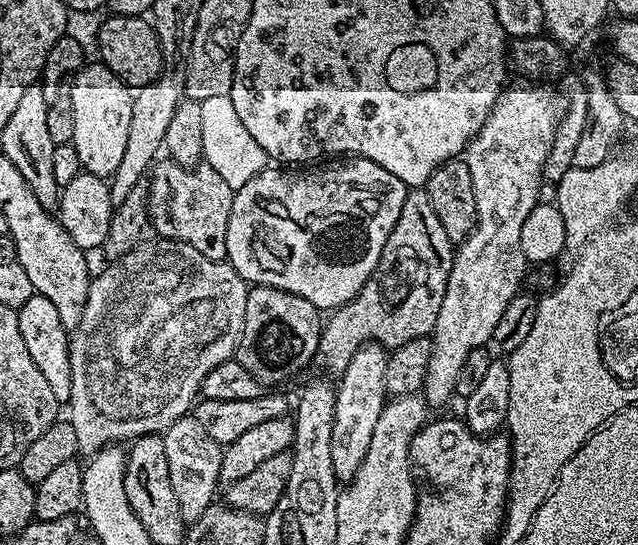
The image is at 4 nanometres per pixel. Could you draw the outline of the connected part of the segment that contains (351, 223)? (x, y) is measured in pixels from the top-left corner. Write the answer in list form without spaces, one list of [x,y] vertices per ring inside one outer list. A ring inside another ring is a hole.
[[[358,155],[348,156],[346,159],[339,159],[336,165],[327,165],[324,169],[311,169],[308,173],[286,173],[283,167],[268,167],[262,169],[245,187],[235,190],[233,199],[233,211],[229,215],[229,231],[227,232],[227,255],[226,260],[241,275],[241,279],[246,281],[248,286],[264,285],[265,287],[277,287],[281,291],[289,291],[293,295],[301,295],[301,299],[309,299],[320,311],[334,311],[340,309],[342,305],[349,304],[355,296],[365,287],[369,275],[377,267],[381,259],[381,251],[401,215],[401,207],[405,203],[409,187],[397,179],[397,175],[385,171],[377,163]]]

